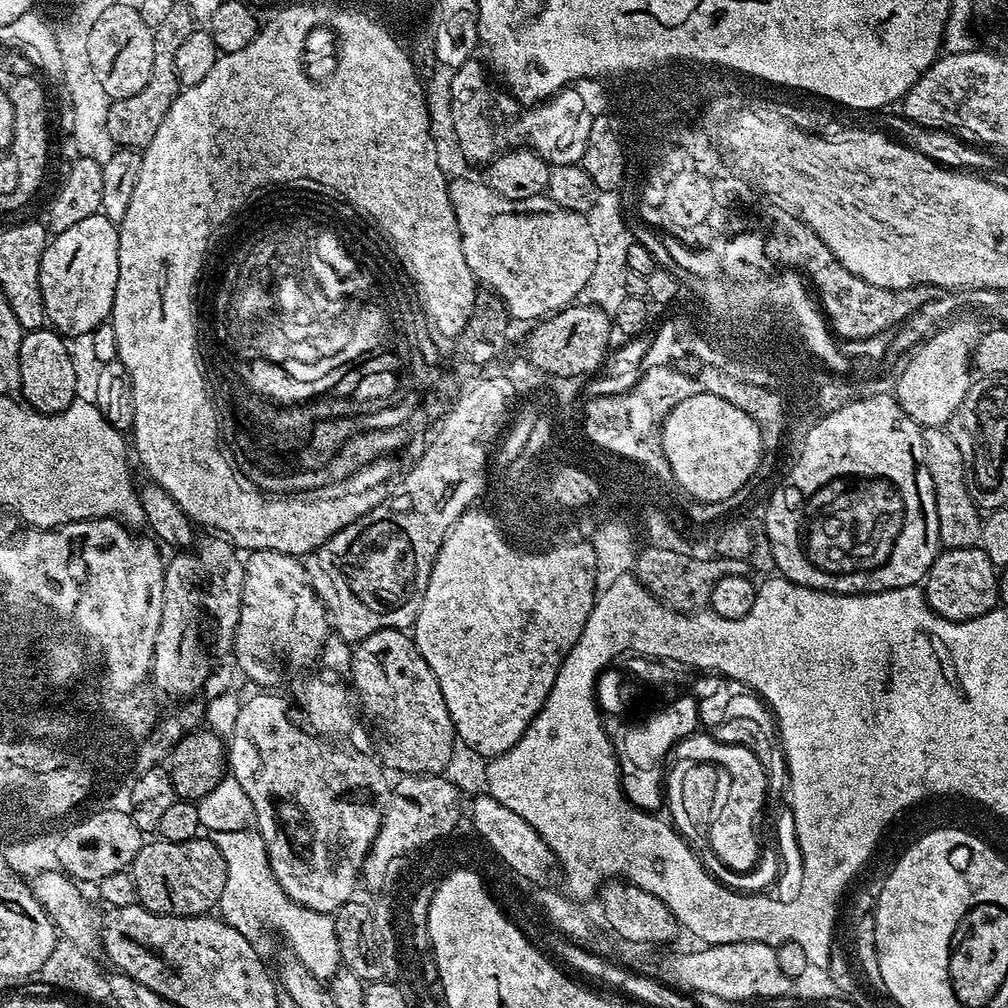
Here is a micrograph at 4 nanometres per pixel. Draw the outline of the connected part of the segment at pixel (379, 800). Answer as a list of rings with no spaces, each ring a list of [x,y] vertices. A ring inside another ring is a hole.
[[[260,690],[257,696],[252,696],[249,700],[245,699],[241,703],[238,710],[238,718],[234,718],[234,726],[230,729],[230,735],[226,740],[226,764],[230,769],[230,774],[238,782],[238,786],[242,786],[242,790],[246,790],[246,798],[250,798],[250,802],[254,806],[254,828],[260,833],[264,839],[264,845],[268,851],[268,861],[272,867],[274,878],[278,878],[278,882],[282,886],[286,895],[312,910],[319,912],[327,912],[329,914],[336,913],[340,907],[348,900],[353,899],[357,895],[356,883],[359,885],[362,880],[364,871],[364,859],[370,850],[370,846],[374,842],[374,838],[378,834],[378,830],[382,826],[384,807],[387,806],[390,793],[390,780],[387,780],[385,769],[381,767],[375,759],[371,760],[368,756],[363,756],[360,752],[351,752],[348,748],[339,748],[336,742],[329,742],[327,739],[321,738],[317,733],[309,730],[307,727],[295,724],[288,717],[288,708],[284,705],[284,700],[280,696],[271,696],[271,691]]]

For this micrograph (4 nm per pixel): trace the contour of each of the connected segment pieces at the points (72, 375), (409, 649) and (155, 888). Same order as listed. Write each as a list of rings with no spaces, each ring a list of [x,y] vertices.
[[[51,327],[35,328],[19,337],[16,370],[20,377],[20,394],[29,408],[45,414],[61,412],[77,399],[76,364],[68,353],[69,341]]]
[[[379,628],[352,648],[351,676],[355,699],[376,723],[384,743],[379,756],[383,767],[393,768],[396,774],[443,773],[458,745],[456,727],[446,710],[442,686],[438,686],[438,678],[422,658],[415,639],[398,628]]]
[[[152,838],[149,842],[141,843],[138,854],[132,859],[130,871],[134,878],[134,886],[136,887],[136,899],[140,907],[156,912],[159,916],[202,916],[211,913],[213,909],[219,905],[220,895],[226,886],[226,862],[222,858],[222,854],[218,850],[218,846],[211,838],[197,838],[194,840],[187,840],[186,842],[170,842],[169,840],[161,840],[159,838]]]

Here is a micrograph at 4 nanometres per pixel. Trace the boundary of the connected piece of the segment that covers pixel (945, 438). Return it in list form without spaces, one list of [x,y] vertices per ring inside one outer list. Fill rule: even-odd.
[[[947,427],[924,428],[922,446],[926,458],[926,470],[930,470],[930,482],[934,482],[934,498],[938,510],[938,534],[941,545],[949,548],[974,548],[980,543],[982,534],[981,509],[972,498],[968,469],[962,462],[962,453]]]

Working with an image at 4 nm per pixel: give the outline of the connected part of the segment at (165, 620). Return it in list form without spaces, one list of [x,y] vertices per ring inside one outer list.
[[[208,534],[195,545],[194,550],[184,550],[164,566],[162,586],[162,622],[158,622],[158,634],[154,638],[150,681],[164,696],[192,698],[208,680],[208,675],[216,668],[216,663],[224,655],[231,653],[236,638],[236,627],[240,617],[242,602],[242,582],[244,566],[231,540],[220,534]]]

